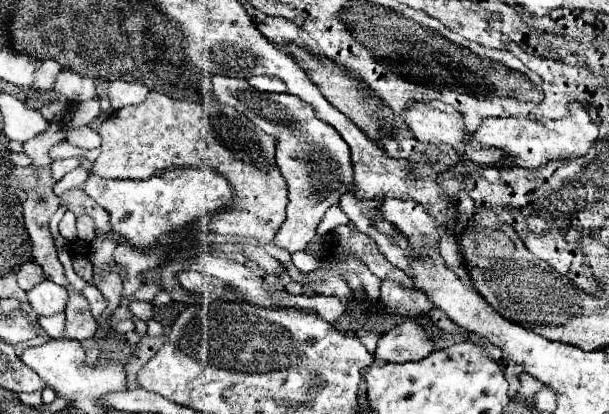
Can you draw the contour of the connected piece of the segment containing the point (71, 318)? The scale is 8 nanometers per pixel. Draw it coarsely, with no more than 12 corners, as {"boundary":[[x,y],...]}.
{"boundary":[[70,289],[66,339],[88,339],[96,331],[88,299]]}

